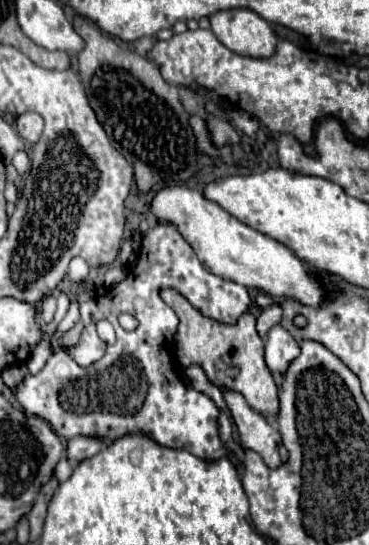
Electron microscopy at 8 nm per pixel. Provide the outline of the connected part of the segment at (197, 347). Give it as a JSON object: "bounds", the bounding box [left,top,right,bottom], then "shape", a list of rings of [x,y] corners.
{"bounds":[161,289,279,417],"shape":[[[163,289],[161,291],[163,301],[177,313],[179,317],[179,329],[175,335],[175,353],[177,359],[183,367],[199,365],[207,379],[227,391],[237,391],[241,393],[249,407],[255,409],[257,413],[263,413],[267,417],[277,417],[279,413],[279,399],[277,399],[277,383],[265,363],[263,357],[263,341],[255,329],[255,317],[251,313],[245,313],[239,317],[239,325],[223,325],[219,321],[213,321],[209,317],[203,317],[189,305],[185,297],[175,293],[173,289]]]}

